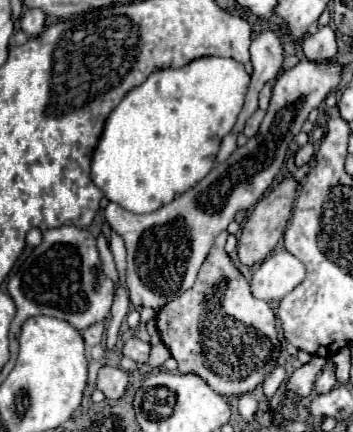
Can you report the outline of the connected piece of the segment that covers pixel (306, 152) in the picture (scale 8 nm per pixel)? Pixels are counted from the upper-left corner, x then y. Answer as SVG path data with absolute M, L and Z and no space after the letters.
M306 143L296 155L294 155L294 161L296 161L296 167L302 167L304 163L308 163L314 155L314 149L312 149L312 143Z

